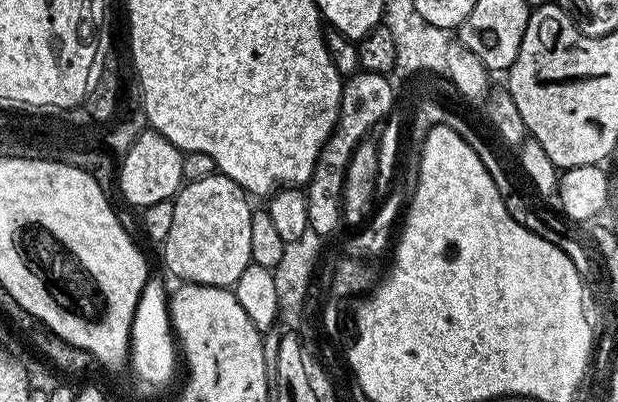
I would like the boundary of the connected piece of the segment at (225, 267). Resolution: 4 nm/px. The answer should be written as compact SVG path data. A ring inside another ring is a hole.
M220 173L186 182L173 199L175 218L163 244L166 269L187 283L232 288L239 281L239 273L251 262L254 208L249 207L249 202L247 192Z

